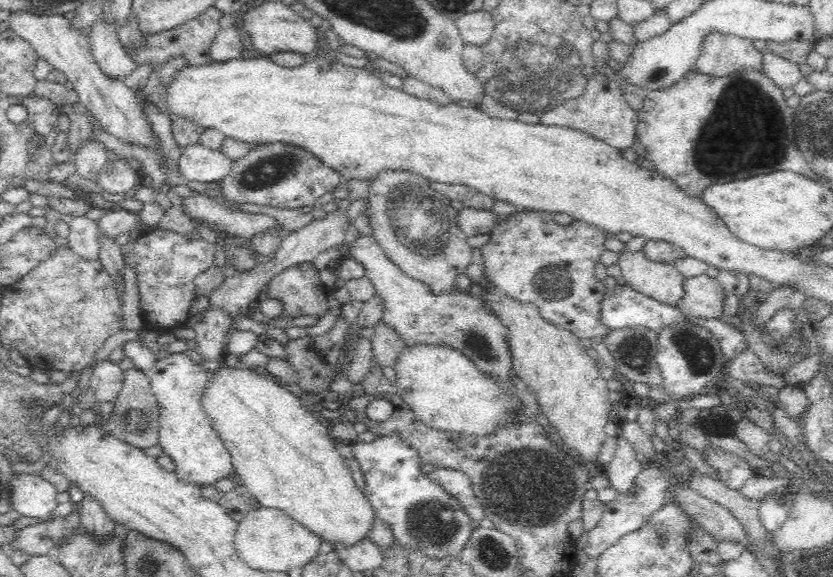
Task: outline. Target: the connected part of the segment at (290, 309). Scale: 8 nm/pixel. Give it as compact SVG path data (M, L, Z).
M310 263L298 264L269 281L268 297L282 301L282 318L322 317L328 312L327 293L318 271Z

